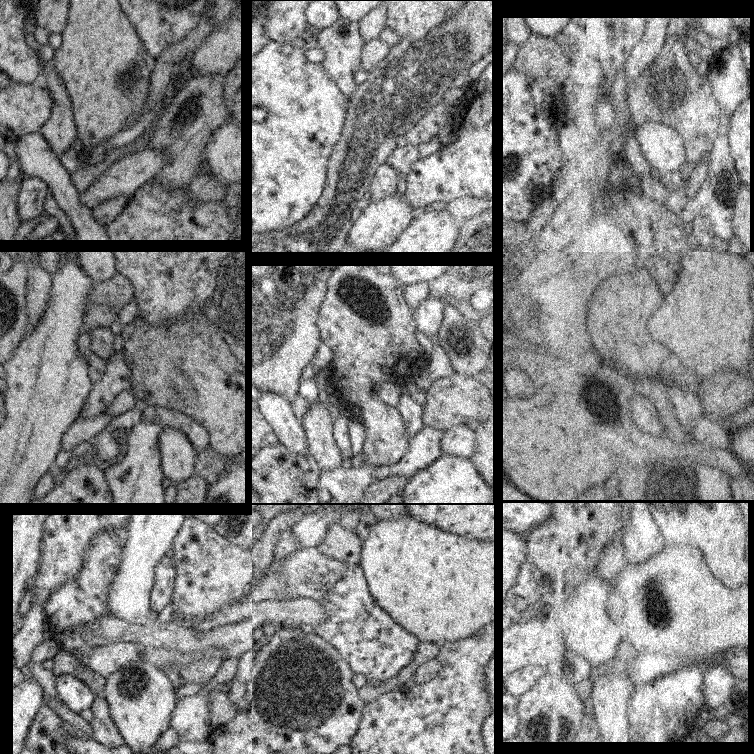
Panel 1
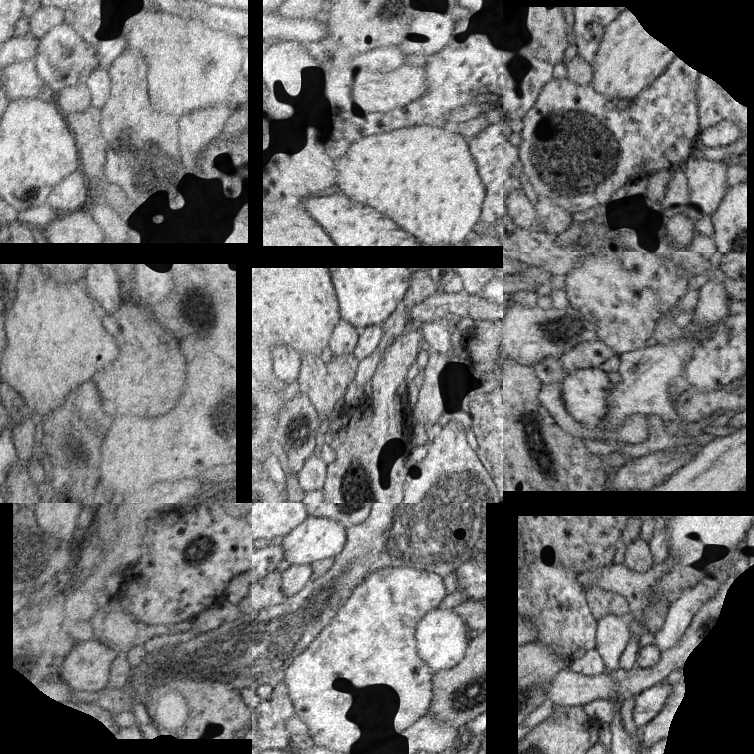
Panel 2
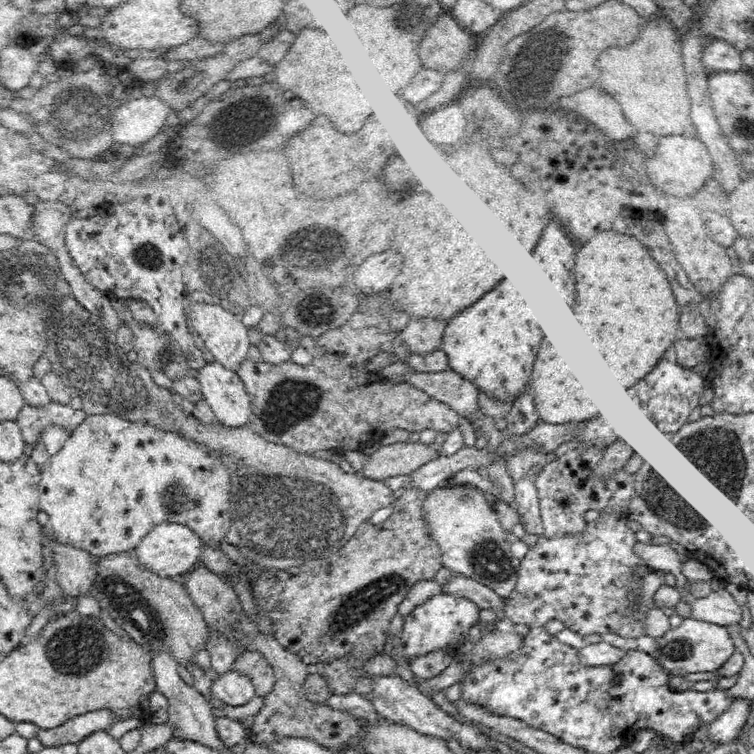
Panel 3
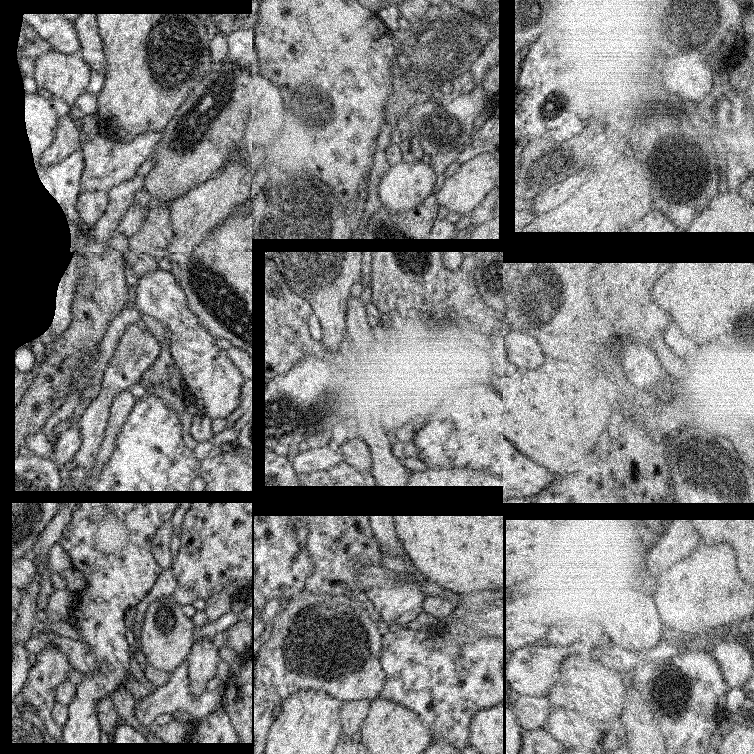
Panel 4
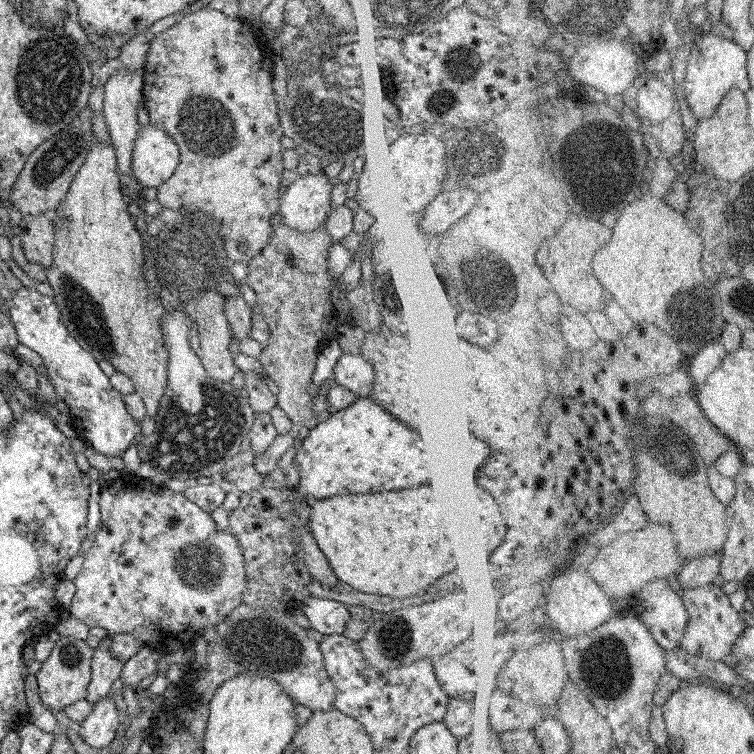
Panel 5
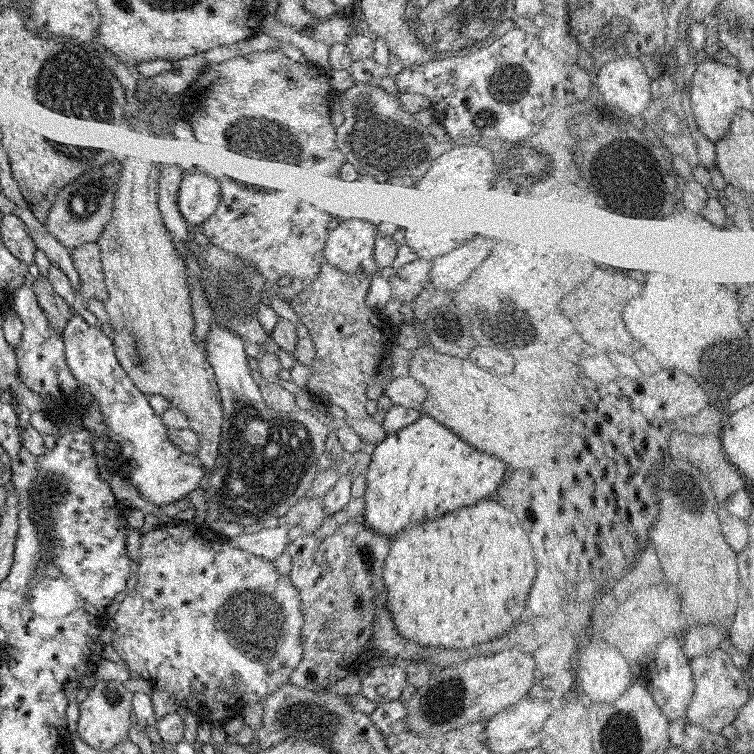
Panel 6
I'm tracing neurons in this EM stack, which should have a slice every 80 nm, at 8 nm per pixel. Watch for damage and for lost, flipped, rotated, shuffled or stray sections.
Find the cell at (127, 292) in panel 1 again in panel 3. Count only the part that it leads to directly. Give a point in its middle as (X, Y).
(251, 663)

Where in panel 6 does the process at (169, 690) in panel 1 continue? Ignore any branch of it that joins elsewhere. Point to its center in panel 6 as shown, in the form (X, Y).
(105, 720)

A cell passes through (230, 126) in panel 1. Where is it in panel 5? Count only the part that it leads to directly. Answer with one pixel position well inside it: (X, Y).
(156, 158)

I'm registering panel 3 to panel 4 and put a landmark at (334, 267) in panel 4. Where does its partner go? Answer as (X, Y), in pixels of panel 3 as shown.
(321, 493)

